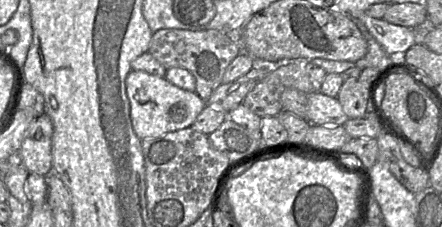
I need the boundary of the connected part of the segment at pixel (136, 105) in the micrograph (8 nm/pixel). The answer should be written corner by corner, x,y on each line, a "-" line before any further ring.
131,70
125,79
125,86
132,127
140,140
191,127
206,107
205,100
196,92
183,90
164,77
153,76
144,71

